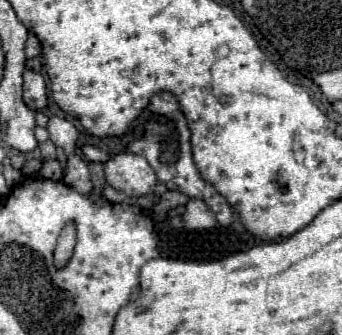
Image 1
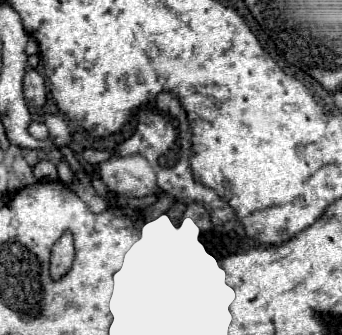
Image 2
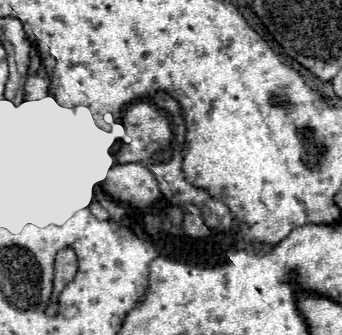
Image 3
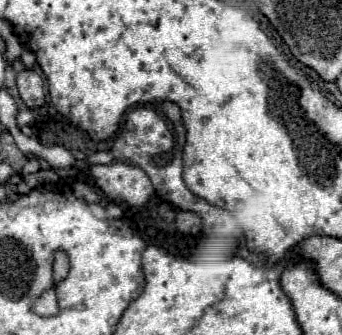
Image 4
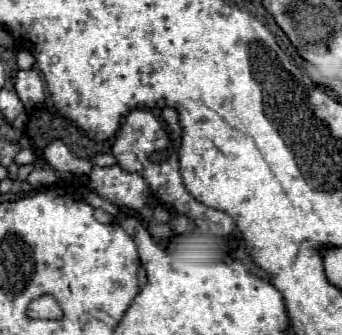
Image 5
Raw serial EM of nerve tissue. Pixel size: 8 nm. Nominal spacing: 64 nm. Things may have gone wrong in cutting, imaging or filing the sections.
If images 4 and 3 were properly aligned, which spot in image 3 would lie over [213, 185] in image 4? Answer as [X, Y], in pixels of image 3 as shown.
[209, 180]

